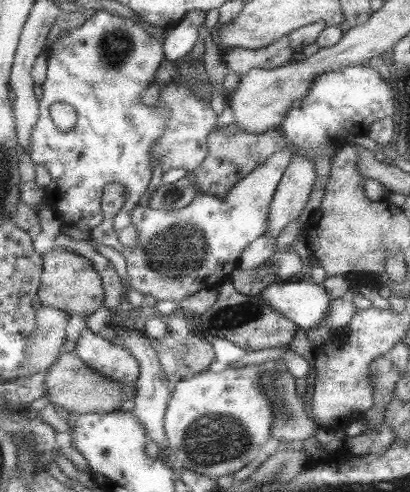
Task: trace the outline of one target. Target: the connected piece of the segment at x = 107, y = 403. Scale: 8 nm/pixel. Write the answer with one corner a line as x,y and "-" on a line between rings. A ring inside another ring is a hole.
61,352
55,358
55,362
47,369
43,385
45,385
46,401
73,415
115,411
121,406
121,402
133,397
135,387
135,383
129,385
115,383
105,375
93,371
74,352

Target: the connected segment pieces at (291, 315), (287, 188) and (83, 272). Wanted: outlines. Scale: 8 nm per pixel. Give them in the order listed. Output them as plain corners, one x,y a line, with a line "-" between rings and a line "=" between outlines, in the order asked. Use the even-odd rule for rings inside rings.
311,280
302,282
277,281
268,285
259,294
267,305
271,305
275,311
279,312
286,319
289,319
297,328
306,331
323,320
323,316
327,314
327,306
329,306
330,302
329,296
323,289
323,286
321,284
314,284
=
293,156
285,168
268,205
265,238
277,238
281,229
304,208
314,182
312,164
307,158
=
53,247
41,257
41,268
40,286
37,292
37,298
40,300
41,307
58,308
59,310
65,311
67,316
70,317
71,315
90,315
97,310
97,308
103,306
100,277
87,259
69,249
60,247
59,250
56,250
55,247

